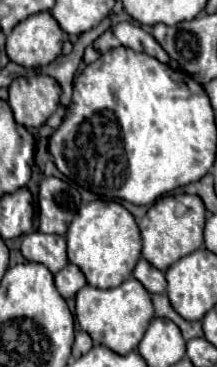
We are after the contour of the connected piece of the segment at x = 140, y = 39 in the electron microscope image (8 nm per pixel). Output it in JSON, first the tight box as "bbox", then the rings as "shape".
{"bbox":[93,23,169,63],"shape":[[[119,23],[119,25],[113,25],[105,35],[101,35],[93,47],[95,49],[109,49],[113,43],[119,43],[123,47],[131,47],[133,51],[139,51],[139,53],[147,53],[155,59],[159,59],[161,63],[169,63],[169,55],[163,51],[163,47],[159,47],[159,43],[149,35],[145,33],[141,27],[135,27],[133,23]]]}

